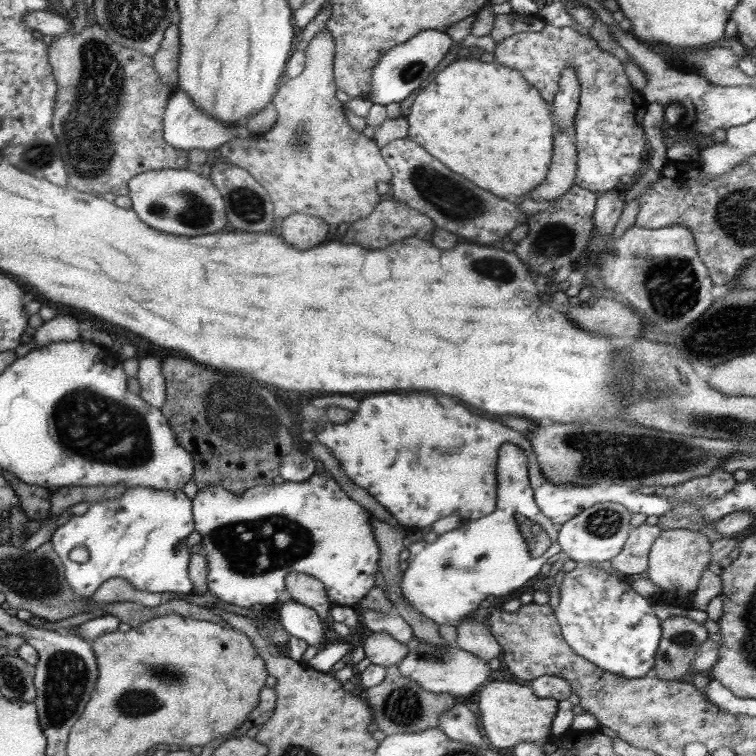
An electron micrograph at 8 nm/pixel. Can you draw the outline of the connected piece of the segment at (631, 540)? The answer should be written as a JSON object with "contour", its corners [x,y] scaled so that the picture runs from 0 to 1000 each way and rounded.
{"contour":[[[854,690],[835,698],[823,728],[804,743],[817,757],[823,757],[825,763],[833,759],[854,759],[862,718],[874,704],[870,694],[858,694]]]}

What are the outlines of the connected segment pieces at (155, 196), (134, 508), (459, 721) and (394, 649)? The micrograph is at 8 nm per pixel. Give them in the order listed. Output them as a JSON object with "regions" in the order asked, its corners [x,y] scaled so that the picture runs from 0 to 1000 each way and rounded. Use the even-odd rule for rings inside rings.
{"regions":[[[[259,221],[187,228],[171,238],[171,251],[173,278],[184,291],[205,304],[235,312],[265,312],[294,307],[302,296],[296,262],[283,242],[270,235]]],[[[185,643],[169,646],[153,661],[140,661],[132,667],[122,667],[108,681],[97,681],[85,694],[70,704],[67,718],[86,751],[86,763],[99,790],[116,792],[130,776],[144,765],[161,763],[169,767],[180,780],[193,783],[238,783],[249,786],[255,780],[255,770],[250,763],[251,720],[233,726],[243,712],[254,713],[258,701],[254,663],[242,647],[206,648]],[[98,724],[114,724],[118,730],[115,743],[98,743],[90,731]]],[[[604,926],[602,931],[603,934],[595,940],[582,946],[581,963],[585,964],[585,968],[593,978],[601,980],[616,981],[624,987],[644,987],[630,959],[632,958],[630,944],[619,934],[614,934],[612,926],[611,931],[608,926]]],[[[493,836],[481,849],[483,868],[505,882],[525,880],[538,865],[540,854],[515,836]]]]}

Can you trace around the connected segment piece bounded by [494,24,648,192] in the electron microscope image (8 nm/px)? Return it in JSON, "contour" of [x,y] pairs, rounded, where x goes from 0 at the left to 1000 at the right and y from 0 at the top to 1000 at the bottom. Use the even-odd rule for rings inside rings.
{"contour":[[[721,32],[720,37],[714,42],[687,42],[668,50],[665,56],[660,56],[656,58],[656,63],[653,67],[655,75],[653,81],[659,85],[665,85],[668,89],[683,91],[693,103],[714,120],[717,124],[717,130],[722,132],[722,135],[728,135],[731,132],[733,126],[737,123],[739,118],[739,106],[743,98],[743,94],[750,87],[758,87],[762,94],[762,101],[765,102],[765,108],[769,114],[769,123],[766,127],[766,142],[762,147],[762,153],[758,159],[758,171],[757,176],[761,184],[761,192],[763,198],[762,217],[763,226],[759,237],[761,243],[765,246],[783,254],[792,254],[796,249],[804,249],[810,245],[813,245],[819,241],[821,234],[825,231],[841,231],[843,224],[854,222],[853,213],[848,210],[851,193],[853,190],[852,173],[851,173],[851,155],[856,152],[856,135],[853,130],[848,126],[847,120],[839,118],[836,112],[833,112],[833,107],[831,107],[831,102],[825,94],[827,87],[824,83],[815,77],[813,73],[810,73],[802,66],[794,65],[788,57],[788,54],[779,49],[778,46],[770,46],[765,44],[765,41],[759,41],[757,36],[737,36],[735,33]]]}

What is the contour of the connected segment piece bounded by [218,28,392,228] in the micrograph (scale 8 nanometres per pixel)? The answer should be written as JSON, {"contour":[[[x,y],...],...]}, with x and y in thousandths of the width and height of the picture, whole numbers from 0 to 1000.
{"contour":[[[429,37],[421,42],[410,53],[402,70],[402,93],[392,103],[378,104],[361,130],[368,151],[357,172],[329,184],[303,185],[288,196],[288,201],[307,217],[327,225],[354,254],[368,295],[384,283],[397,280],[426,288],[434,298],[443,296],[452,302],[452,296],[463,299],[476,290],[485,288],[495,279],[497,271],[504,267],[499,243],[505,239],[515,241],[519,229],[495,185],[463,168],[454,138],[443,127],[443,58],[435,40]]]}

